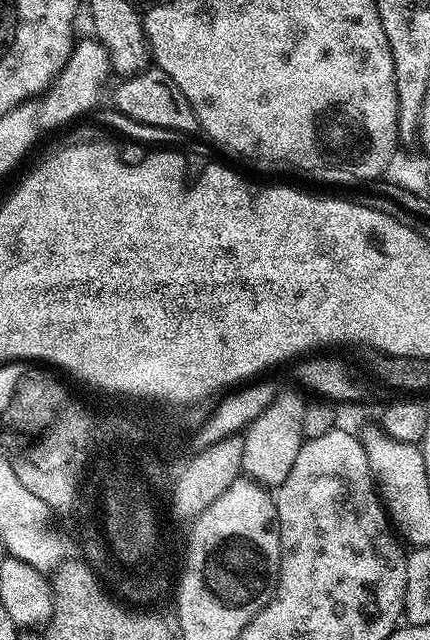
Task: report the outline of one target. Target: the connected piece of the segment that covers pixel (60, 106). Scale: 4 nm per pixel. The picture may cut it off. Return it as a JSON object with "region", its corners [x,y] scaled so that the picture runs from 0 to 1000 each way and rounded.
{"region":[[[221,61],[207,64],[179,63],[167,72],[163,92],[144,105],[144,111],[121,125],[107,144],[91,153],[84,172],[84,194],[95,203],[140,202],[165,192],[174,183],[226,169],[223,156],[233,152],[233,138],[242,125],[256,120],[260,100],[242,72]]]}

